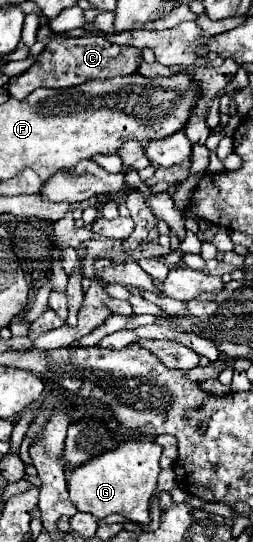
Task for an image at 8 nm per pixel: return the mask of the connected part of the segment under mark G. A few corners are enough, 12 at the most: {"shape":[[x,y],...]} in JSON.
{"shape":[[125,442],[77,466],[77,510],[149,524],[157,442]]}

